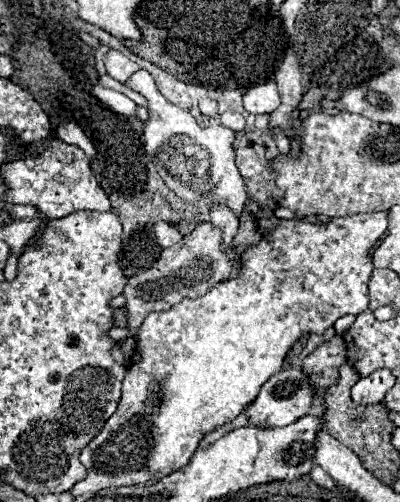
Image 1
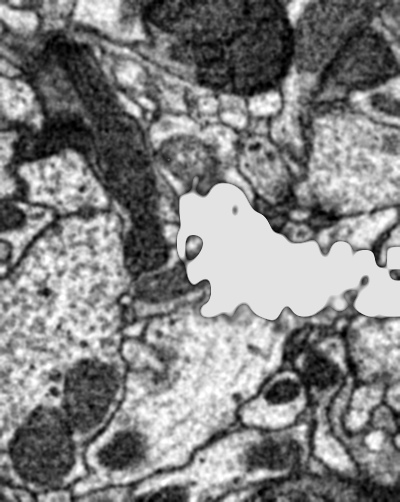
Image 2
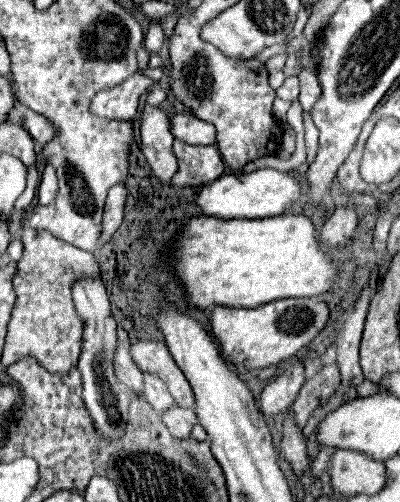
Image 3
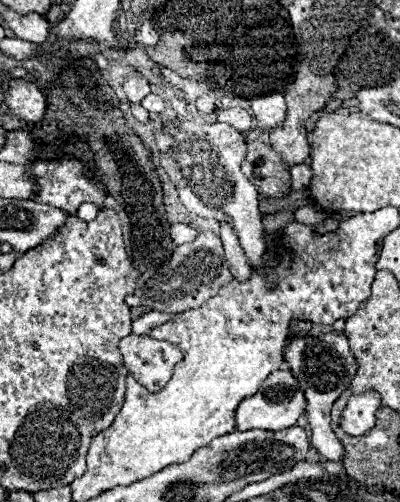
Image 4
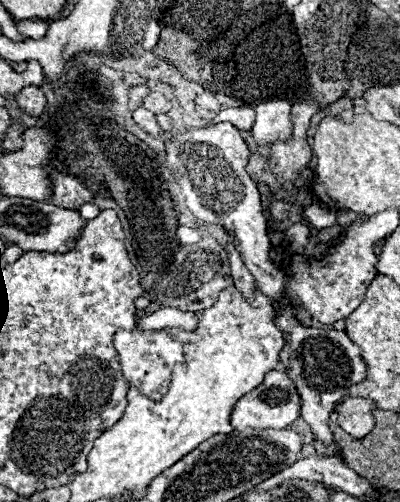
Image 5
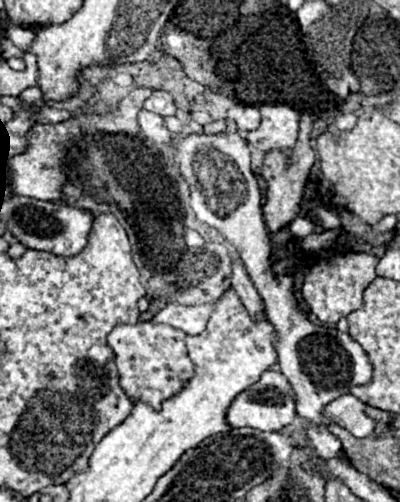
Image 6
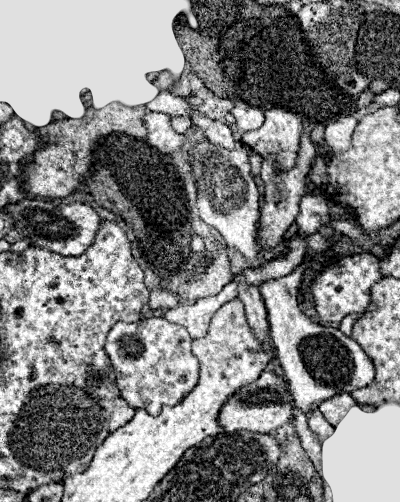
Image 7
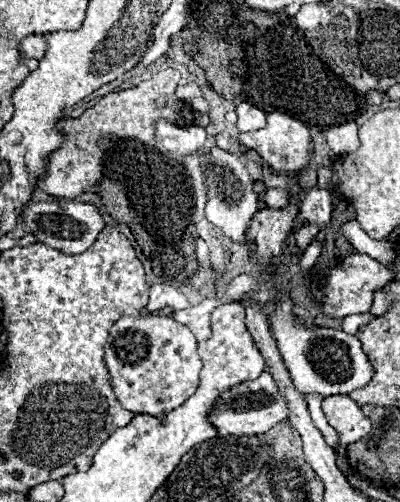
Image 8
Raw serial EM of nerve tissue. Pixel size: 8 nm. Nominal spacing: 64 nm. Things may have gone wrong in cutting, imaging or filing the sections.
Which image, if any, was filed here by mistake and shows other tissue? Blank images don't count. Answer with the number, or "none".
3

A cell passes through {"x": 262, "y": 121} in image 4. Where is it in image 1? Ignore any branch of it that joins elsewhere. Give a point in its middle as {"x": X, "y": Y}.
{"x": 264, "y": 98}

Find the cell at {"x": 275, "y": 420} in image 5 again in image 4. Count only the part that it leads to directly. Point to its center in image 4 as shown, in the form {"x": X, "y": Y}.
{"x": 279, "y": 405}

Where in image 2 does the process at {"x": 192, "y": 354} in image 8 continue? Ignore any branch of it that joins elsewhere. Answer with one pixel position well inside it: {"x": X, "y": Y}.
{"x": 140, "y": 357}

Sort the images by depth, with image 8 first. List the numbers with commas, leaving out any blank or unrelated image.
8, 7, 6, 5, 4, 2, 1

